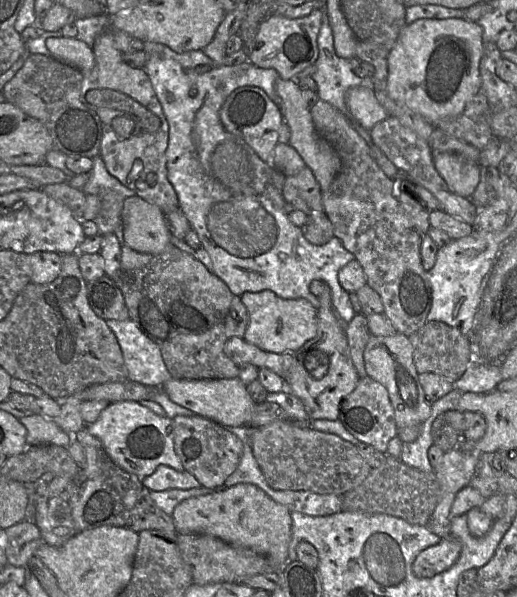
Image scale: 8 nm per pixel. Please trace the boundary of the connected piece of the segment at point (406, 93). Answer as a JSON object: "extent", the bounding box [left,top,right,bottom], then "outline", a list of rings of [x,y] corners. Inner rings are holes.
{"extent":[387,18,483,124],"outline":[[[464,18],[419,19],[409,25],[406,25],[400,32],[400,35],[388,56],[387,92],[389,97],[397,103],[404,105],[413,112],[421,115],[431,124],[445,118],[452,118],[460,115],[466,104],[481,90],[479,65],[483,51],[482,33],[483,29],[477,22],[471,22]]]}

